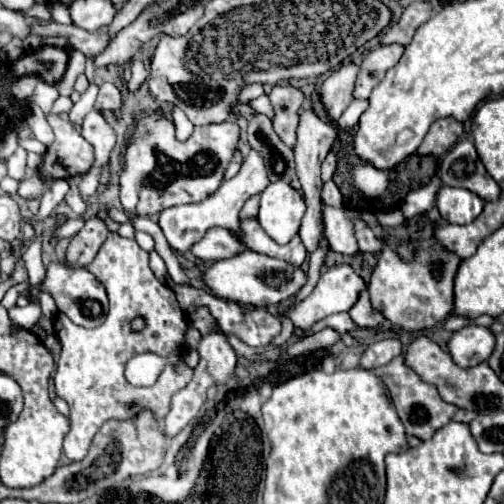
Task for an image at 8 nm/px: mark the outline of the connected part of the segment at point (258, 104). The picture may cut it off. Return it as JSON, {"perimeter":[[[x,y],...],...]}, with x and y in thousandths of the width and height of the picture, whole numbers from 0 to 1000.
{"perimeter":[[[518,188],[514,196],[506,196],[506,200],[498,200],[494,204],[510,224],[522,224],[522,228],[530,228],[534,236],[542,236],[546,232],[546,220],[542,220],[542,208],[538,208],[538,200],[534,200],[534,192],[530,188]]]}

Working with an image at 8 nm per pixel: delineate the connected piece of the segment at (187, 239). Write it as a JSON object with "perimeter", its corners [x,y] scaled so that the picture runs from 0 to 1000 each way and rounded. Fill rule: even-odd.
{"perimeter":[[[498,300],[486,315],[482,315],[482,327],[478,327],[478,339],[454,355],[454,359],[442,359],[438,371],[419,383],[411,395],[395,399],[395,403],[375,403],[375,407],[351,407],[351,411],[335,411],[327,419],[319,419],[315,427],[315,450],[323,454],[327,462],[327,474],[331,482],[339,486],[343,498],[351,502],[367,502],[367,498],[379,498],[379,490],[399,478],[407,470],[407,462],[423,450],[446,450],[450,458],[462,458],[470,466],[478,466],[478,442],[474,442],[474,419],[482,411],[482,403],[502,391],[502,387],[514,387],[522,383],[522,375],[534,367],[534,355],[530,355],[530,339],[526,339],[526,323],[522,315],[514,312],[514,304]]]}

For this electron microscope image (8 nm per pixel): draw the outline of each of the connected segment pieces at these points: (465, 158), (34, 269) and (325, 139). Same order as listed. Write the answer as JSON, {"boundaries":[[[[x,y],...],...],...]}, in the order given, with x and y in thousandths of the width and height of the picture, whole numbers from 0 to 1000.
{"boundaries":[[[[915,276],[879,315],[871,331],[871,351],[879,367],[919,371],[946,383],[962,399],[982,399],[994,375],[970,351],[962,335],[946,335],[946,300],[931,276]]],[[[71,470],[69,478],[62,480],[62,486],[50,494],[50,502],[42,506],[46,522],[50,522],[50,534],[58,542],[58,562],[62,565],[73,565],[85,558],[89,550],[89,530],[83,520],[83,470]]],[[[617,212],[597,216],[593,224],[593,252],[589,252],[589,288],[585,288],[585,327],[589,327],[589,347],[605,383],[605,399],[613,399],[613,442],[597,442],[593,454],[593,470],[597,478],[613,490],[613,502],[629,490],[633,474],[637,474],[637,454],[641,454],[641,438],[637,438],[637,359],[633,359],[633,331],[637,319],[649,312],[661,280],[669,272],[669,260],[661,256],[661,248],[641,244]]]]}

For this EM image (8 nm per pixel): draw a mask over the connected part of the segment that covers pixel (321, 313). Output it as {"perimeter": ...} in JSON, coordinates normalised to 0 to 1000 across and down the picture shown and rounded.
{"perimeter":[[[677,522],[677,526],[653,530],[645,542],[637,542],[637,554],[625,565],[621,581],[609,593],[601,593],[589,609],[581,609],[577,617],[569,617],[569,625],[577,629],[577,637],[585,641],[585,649],[609,657],[625,637],[637,637],[637,633],[645,633],[653,625],[665,625],[665,621],[677,621],[677,617],[692,617],[708,601],[712,585],[724,573],[728,573],[724,554],[712,542],[704,542],[692,522]]]}

